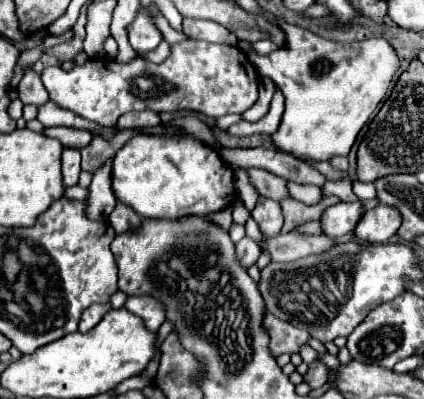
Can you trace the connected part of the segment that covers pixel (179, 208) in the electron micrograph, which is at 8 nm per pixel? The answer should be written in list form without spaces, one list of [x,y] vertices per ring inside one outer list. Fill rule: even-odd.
[[[186,133],[186,137],[136,135],[114,157],[112,189],[116,199],[130,205],[140,217],[164,219],[188,213],[210,215],[234,201],[234,171],[220,155]]]

